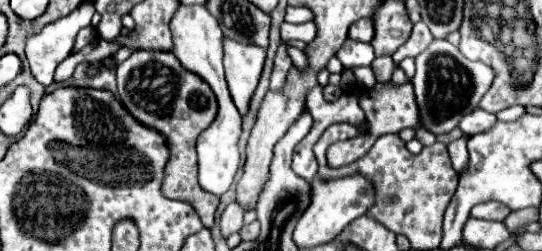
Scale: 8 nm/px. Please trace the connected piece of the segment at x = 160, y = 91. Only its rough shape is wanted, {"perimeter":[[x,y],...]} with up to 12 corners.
{"perimeter":[[133,52],[119,96],[167,138],[163,194],[211,228],[195,140],[217,116],[209,84],[175,54]]}

